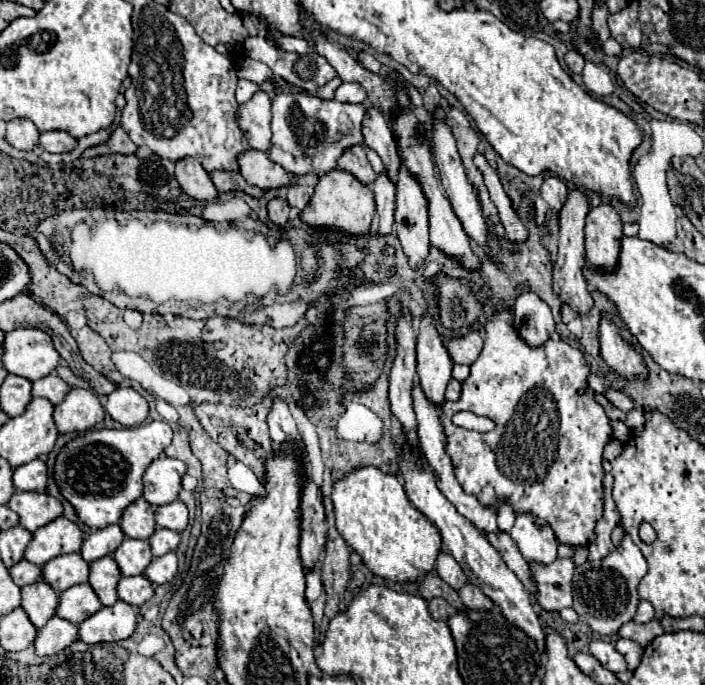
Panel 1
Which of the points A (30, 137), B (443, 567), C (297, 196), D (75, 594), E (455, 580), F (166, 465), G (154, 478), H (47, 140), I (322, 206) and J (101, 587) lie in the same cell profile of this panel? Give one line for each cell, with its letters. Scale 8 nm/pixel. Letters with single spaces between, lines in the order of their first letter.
A
B E
C
D
F G
H
I
J

